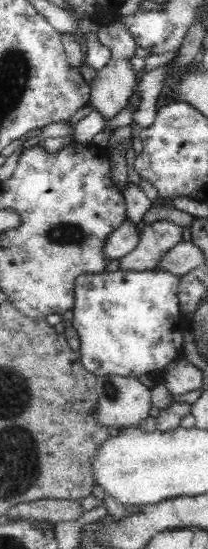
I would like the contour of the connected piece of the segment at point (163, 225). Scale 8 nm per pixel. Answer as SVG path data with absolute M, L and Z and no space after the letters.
M156 220L152 224L146 224L140 232L140 242L134 252L126 254L120 262L120 270L128 272L144 272L144 270L156 270L162 256L170 252L170 248L176 248L180 244L184 234L184 226L178 226L168 220Z

